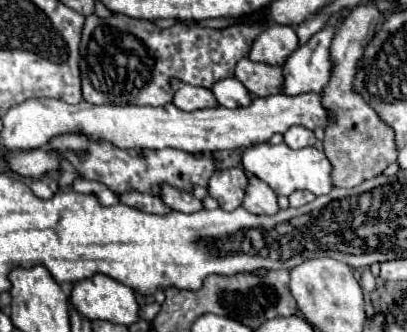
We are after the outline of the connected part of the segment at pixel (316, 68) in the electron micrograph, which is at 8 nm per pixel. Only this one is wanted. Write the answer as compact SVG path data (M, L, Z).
M333 27L321 29L303 47L299 47L283 65L283 95L319 93L329 81L333 67L329 59L329 45L333 39Z

